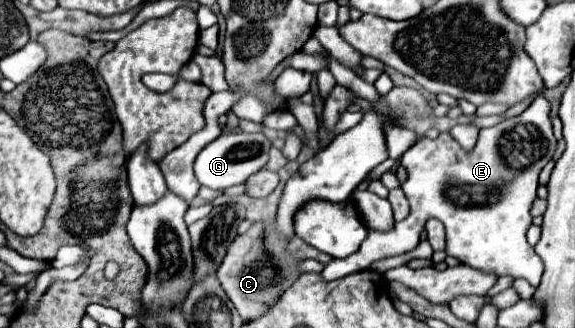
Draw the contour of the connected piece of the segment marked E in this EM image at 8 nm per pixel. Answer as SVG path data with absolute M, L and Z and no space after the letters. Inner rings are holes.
M539 95L521 115L481 129L471 151L465 151L449 133L439 133L433 141L421 137L401 157L401 165L409 175L401 189L409 199L411 213L395 223L391 231L369 229L367 239L353 257L331 259L323 269L325 281L365 271L375 261L411 251L420 242L427 219L435 217L447 231L447 255L495 277L521 277L537 287L543 275L543 261L527 243L525 233L533 221L529 211L537 197L537 177L553 159L557 147L549 109L549 101Z

